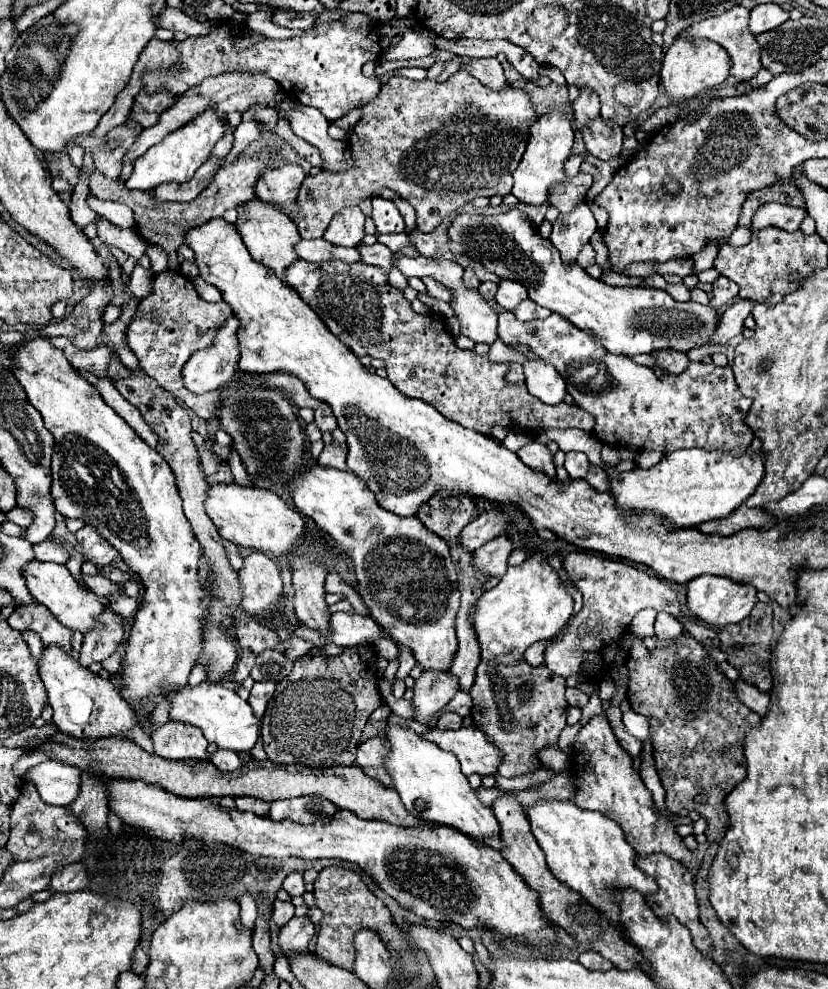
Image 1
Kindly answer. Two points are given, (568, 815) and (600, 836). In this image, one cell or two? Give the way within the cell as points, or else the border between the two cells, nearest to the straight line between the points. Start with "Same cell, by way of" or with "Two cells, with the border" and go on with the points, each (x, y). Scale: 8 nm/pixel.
Same cell, by way of (586, 818)

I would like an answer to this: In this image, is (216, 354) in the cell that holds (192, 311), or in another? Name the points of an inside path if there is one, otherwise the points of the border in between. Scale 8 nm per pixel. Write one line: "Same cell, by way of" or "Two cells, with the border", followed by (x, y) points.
Two cells, with the border (219, 390), (198, 396), (184, 386), (181, 371), (194, 352), (205, 350), (214, 344), (215, 335), (218, 335), (219, 327), (233, 315)

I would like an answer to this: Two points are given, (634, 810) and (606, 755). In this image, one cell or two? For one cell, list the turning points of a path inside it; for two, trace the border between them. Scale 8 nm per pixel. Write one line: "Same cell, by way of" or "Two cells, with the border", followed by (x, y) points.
Same cell, by way of (622, 783)

